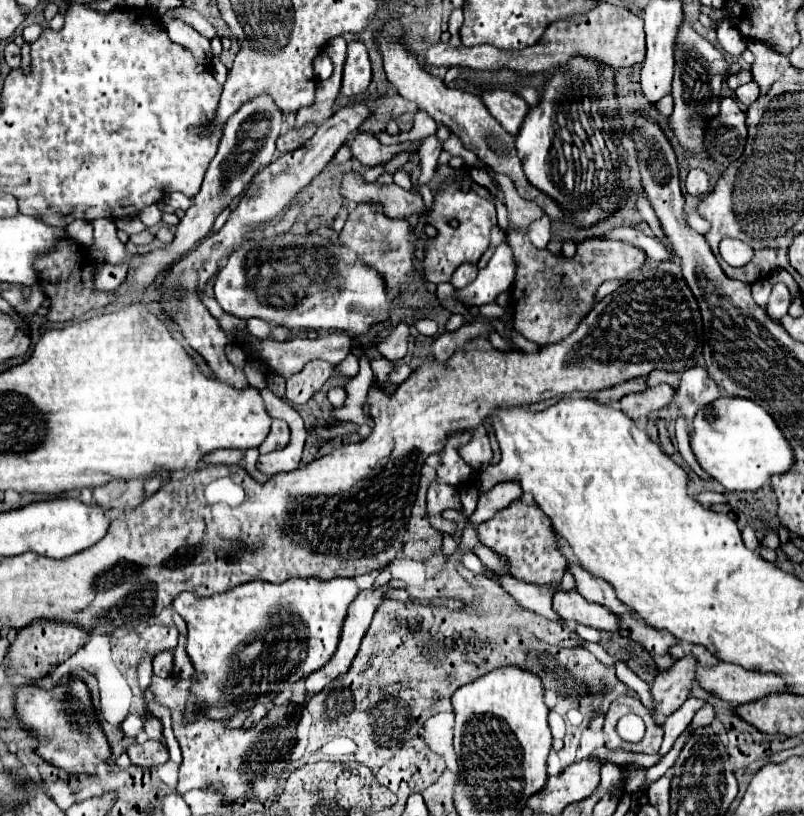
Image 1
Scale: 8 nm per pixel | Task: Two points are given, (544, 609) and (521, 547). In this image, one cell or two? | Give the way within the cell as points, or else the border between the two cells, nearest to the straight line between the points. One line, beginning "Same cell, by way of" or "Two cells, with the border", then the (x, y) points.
Two cells, with the border (508, 574), (510, 574), (511, 577), (518, 579), (519, 581), (524, 581), (525, 583), (532, 583), (540, 586), (552, 586), (554, 588)

